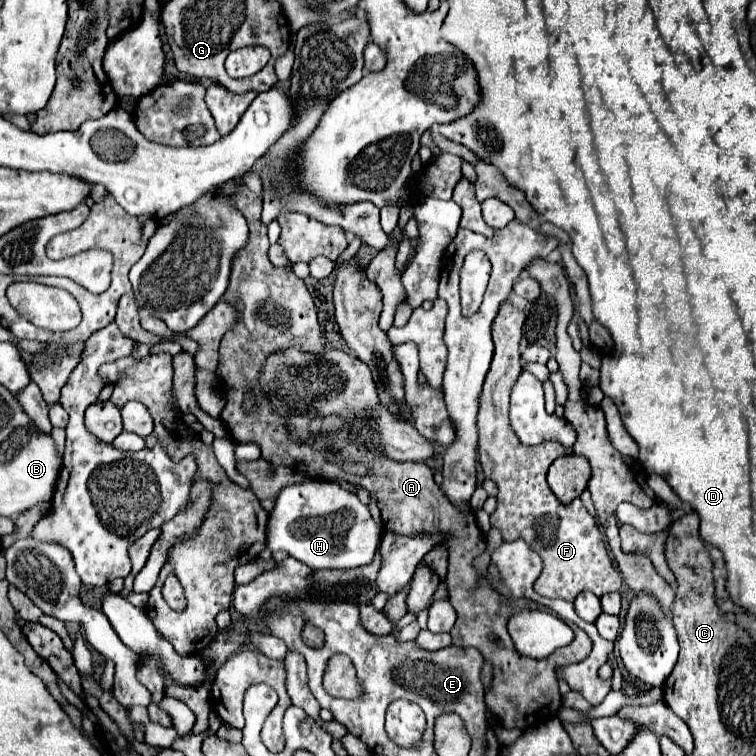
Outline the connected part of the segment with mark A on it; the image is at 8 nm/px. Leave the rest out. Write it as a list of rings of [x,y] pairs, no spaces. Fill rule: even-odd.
[[[355,430],[351,434],[337,434],[331,436],[333,444],[339,448],[339,454],[347,462],[361,462],[369,470],[369,480],[357,480],[363,488],[369,490],[371,496],[377,498],[381,520],[387,530],[401,536],[415,536],[415,534],[449,534],[441,546],[449,552],[449,574],[447,574],[447,590],[449,590],[449,602],[453,604],[457,612],[457,622],[451,630],[453,644],[461,648],[477,648],[487,662],[493,666],[493,682],[489,690],[485,692],[485,704],[491,714],[501,722],[505,728],[519,728],[527,730],[539,722],[545,722],[553,716],[557,716],[561,708],[561,694],[557,686],[555,666],[561,662],[581,662],[591,652],[591,640],[589,636],[573,626],[575,640],[571,646],[559,648],[555,654],[551,654],[547,660],[531,660],[527,656],[521,656],[507,632],[507,618],[523,608],[525,598],[511,600],[499,594],[495,588],[491,588],[483,576],[473,566],[473,560],[485,552],[485,538],[477,526],[475,512],[471,506],[457,508],[449,502],[445,492],[435,484],[433,472],[427,464],[421,462],[395,462],[379,450],[371,450],[371,444],[375,438],[363,438]],[[357,440],[363,440],[365,444],[357,444]]]

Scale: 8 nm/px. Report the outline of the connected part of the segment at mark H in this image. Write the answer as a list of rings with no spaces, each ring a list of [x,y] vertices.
[[[327,480],[291,484],[283,488],[275,500],[275,508],[269,514],[269,522],[267,522],[267,546],[273,552],[285,550],[289,556],[307,564],[311,570],[323,570],[323,568],[347,570],[347,568],[367,566],[373,562],[373,556],[379,550],[381,536],[383,536],[383,526],[381,522],[373,520],[369,508],[353,492]]]

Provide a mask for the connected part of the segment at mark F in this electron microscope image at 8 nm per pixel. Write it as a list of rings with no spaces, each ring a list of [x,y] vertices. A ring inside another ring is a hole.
[[[509,300],[501,304],[491,326],[495,354],[479,396],[479,462],[485,478],[491,478],[499,488],[497,510],[491,514],[491,526],[501,530],[505,542],[525,540],[543,558],[545,568],[539,576],[543,596],[573,602],[577,594],[589,590],[601,598],[607,592],[619,590],[623,576],[609,558],[597,520],[587,512],[581,500],[571,502],[571,506],[563,506],[545,480],[553,460],[567,454],[565,446],[553,440],[537,446],[525,446],[509,424],[509,394],[521,374],[519,342],[525,318],[525,312],[515,308]],[[547,520],[553,522],[551,528],[545,526]]]

